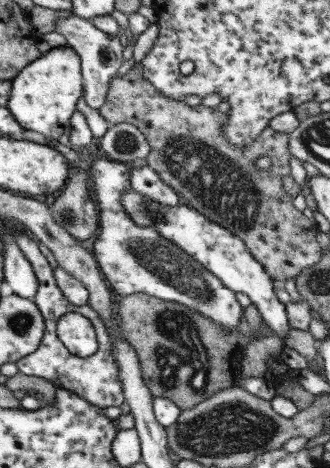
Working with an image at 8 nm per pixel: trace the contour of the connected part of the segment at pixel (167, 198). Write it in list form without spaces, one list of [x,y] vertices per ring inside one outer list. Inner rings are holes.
[[[147,165],[140,168],[130,166],[129,175],[130,187],[147,200],[154,200],[165,206],[175,206],[179,202],[179,195],[167,186]]]

